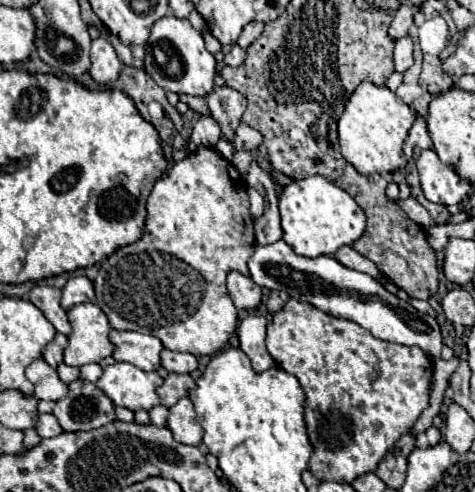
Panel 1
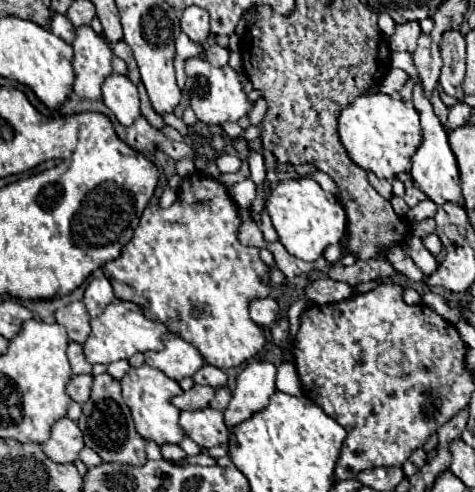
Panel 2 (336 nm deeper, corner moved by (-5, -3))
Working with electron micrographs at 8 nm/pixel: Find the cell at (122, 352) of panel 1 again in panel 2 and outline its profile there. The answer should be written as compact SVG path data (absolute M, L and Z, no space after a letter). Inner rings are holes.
M168 335L164 339L162 351L158 351L158 353L146 351L144 359L150 367L160 369L166 377L170 377L174 381L192 377L204 365L200 351L194 345L190 345L188 341L184 341L182 337L174 337L174 335Z

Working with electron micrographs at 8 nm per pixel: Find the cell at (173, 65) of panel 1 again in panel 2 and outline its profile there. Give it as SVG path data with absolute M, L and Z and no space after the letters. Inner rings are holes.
M190 57L184 63L186 71L186 91L190 95L190 107L196 113L198 121L204 125L222 125L224 121L238 121L240 117L248 115L252 103L242 91L238 73L232 67L214 67L204 57Z

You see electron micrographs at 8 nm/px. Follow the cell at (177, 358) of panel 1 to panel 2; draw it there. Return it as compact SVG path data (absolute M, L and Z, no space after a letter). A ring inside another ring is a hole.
M204 365L192 379L198 385L210 385L210 387L222 387L222 385L226 385L224 371L214 367L214 365Z

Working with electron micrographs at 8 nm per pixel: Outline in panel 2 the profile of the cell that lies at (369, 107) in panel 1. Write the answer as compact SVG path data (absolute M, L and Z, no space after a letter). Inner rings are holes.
M384 93L358 95L346 109L342 109L338 119L338 135L350 159L358 167L372 171L376 177L394 179L398 173L410 171L412 155L422 143L420 115L412 101L406 103L402 99L392 99Z

